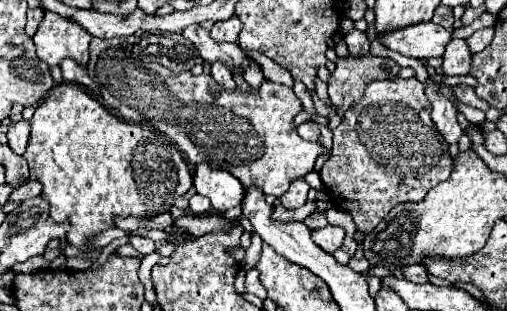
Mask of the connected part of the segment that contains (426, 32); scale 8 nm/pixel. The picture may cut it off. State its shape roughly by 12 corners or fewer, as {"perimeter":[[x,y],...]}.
{"perimeter":[[429,21],[377,39],[405,57],[443,55],[451,29]]}

